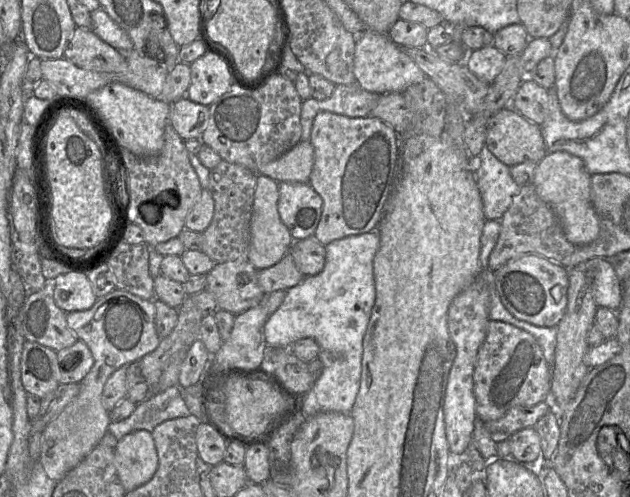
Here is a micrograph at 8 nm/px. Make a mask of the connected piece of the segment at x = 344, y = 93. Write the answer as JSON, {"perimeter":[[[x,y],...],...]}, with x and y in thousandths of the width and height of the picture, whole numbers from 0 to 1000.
{"perimeter":[[[568,167],[533,171],[529,189],[519,201],[489,197],[479,205],[476,245],[478,282],[492,284],[497,243],[506,225],[527,225],[567,237],[586,235],[597,215],[602,189],[578,181]]]}

